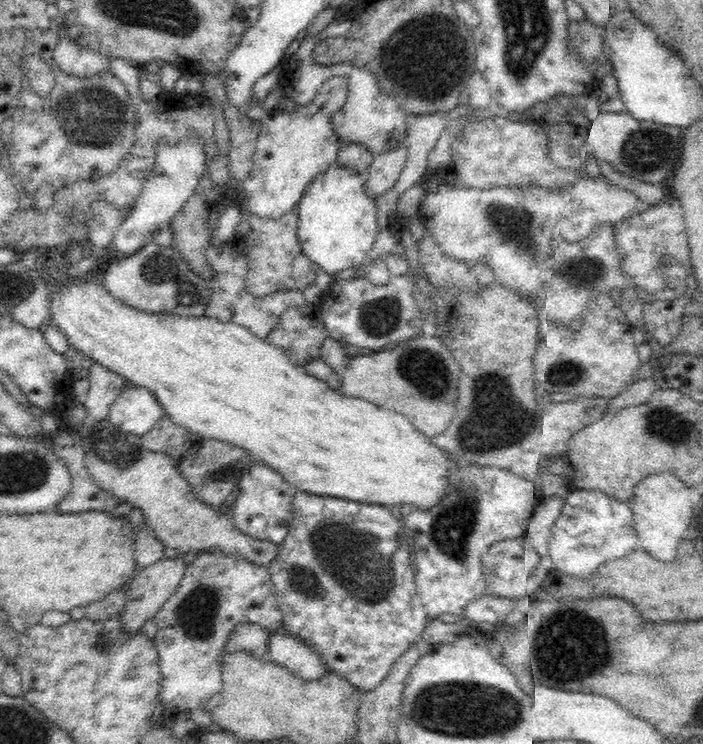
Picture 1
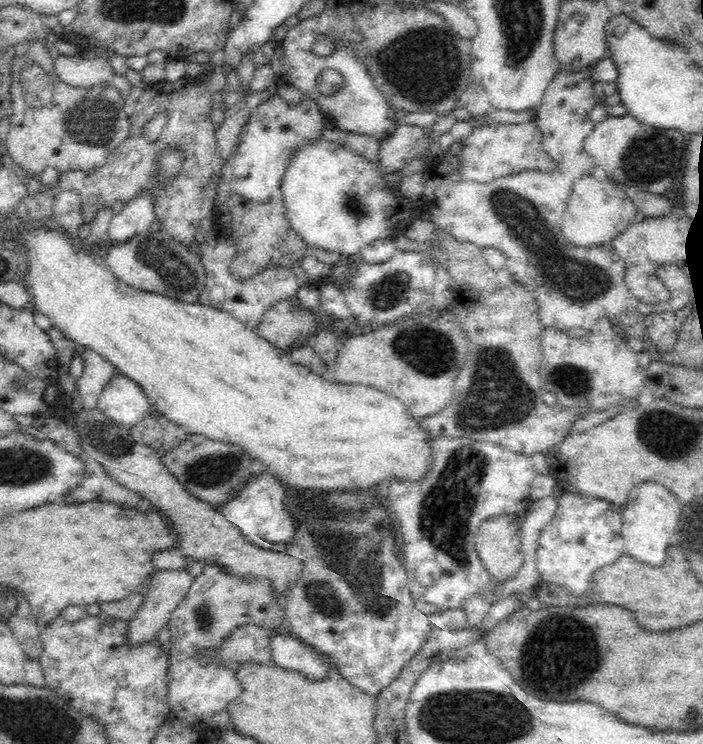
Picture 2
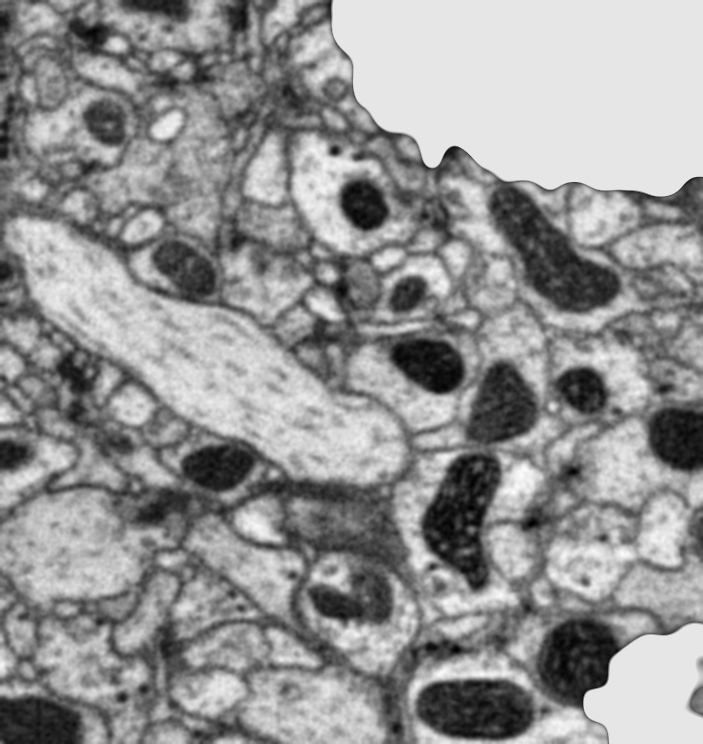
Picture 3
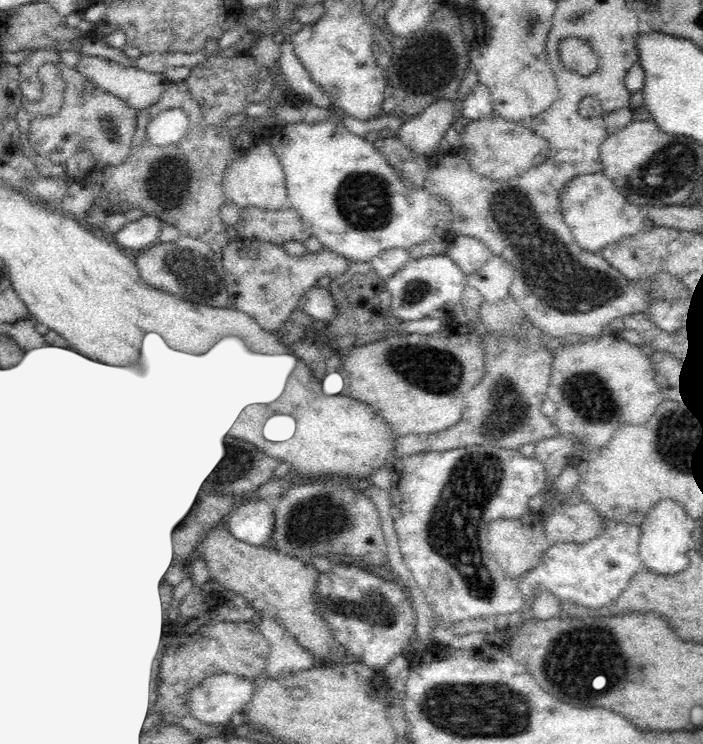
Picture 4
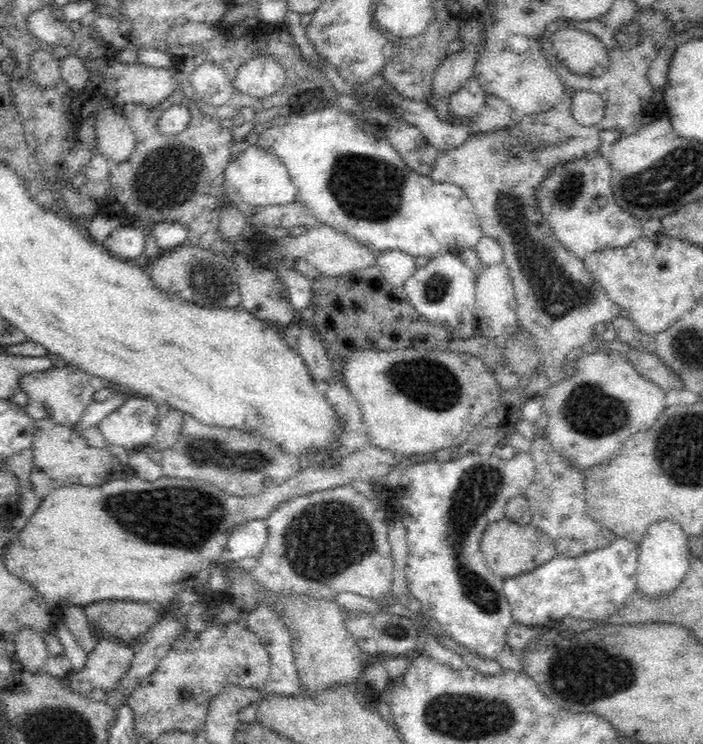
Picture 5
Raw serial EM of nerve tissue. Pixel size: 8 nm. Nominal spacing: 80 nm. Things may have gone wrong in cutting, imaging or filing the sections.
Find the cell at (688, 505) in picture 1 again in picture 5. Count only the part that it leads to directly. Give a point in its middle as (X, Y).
(663, 552)

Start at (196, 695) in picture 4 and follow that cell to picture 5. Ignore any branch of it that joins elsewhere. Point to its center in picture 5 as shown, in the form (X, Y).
(221, 729)

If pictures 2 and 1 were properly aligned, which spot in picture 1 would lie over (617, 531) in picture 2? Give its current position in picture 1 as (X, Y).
(632, 530)

